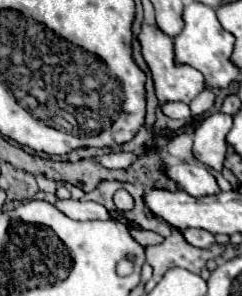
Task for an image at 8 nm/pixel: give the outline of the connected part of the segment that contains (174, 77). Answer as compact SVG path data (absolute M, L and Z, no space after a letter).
M143 25L143 31L139 35L141 47L143 47L143 57L149 63L149 69L153 73L153 81L155 81L155 91L159 97L159 103L167 103L167 101L183 101L183 103L191 103L203 89L205 89L205 79L203 73L197 71L191 65L185 63L175 63L175 49L173 49L173 41L163 35L163 31L153 29L149 25Z

